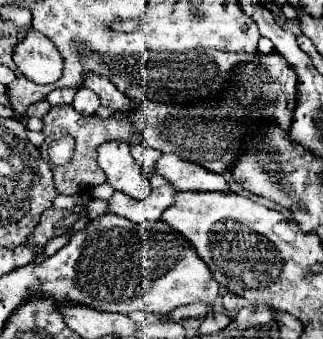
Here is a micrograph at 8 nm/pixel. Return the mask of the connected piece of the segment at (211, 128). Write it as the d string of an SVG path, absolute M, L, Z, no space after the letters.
M257 52L253 62L245 62L241 66L235 68L235 72L231 74L231 80L227 80L223 84L223 96L221 98L213 98L211 102L199 102L199 104L179 104L179 102L139 102L135 104L133 110L129 112L117 112L109 118L101 118L97 114L93 116L85 116L79 114L77 110L71 108L71 104L59 104L53 106L49 110L47 116L43 116L43 134L45 134L45 142L39 146L41 156L51 164L47 148L53 140L57 140L63 134L71 134L75 138L75 156L69 164L65 166L55 166L51 164L53 170L53 178L55 178L55 186L59 188L61 194L77 194L77 192L85 192L91 190L99 184L106 181L106 175L97 164L97 148L103 142L109 140L121 140L127 144L147 144L155 150L161 150L163 154L177 154L183 156L185 160L193 162L193 164L201 164L205 170L211 172L225 172L241 152L245 152L245 140L251 136L251 132L255 132L255 128L267 126L267 120L271 120L273 126L279 126L281 130L289 132L291 130L291 122L293 122L293 112L297 106L297 72L291 64L287 64L287 60L279 54L279 52L271 52L271 54L261 54Z

